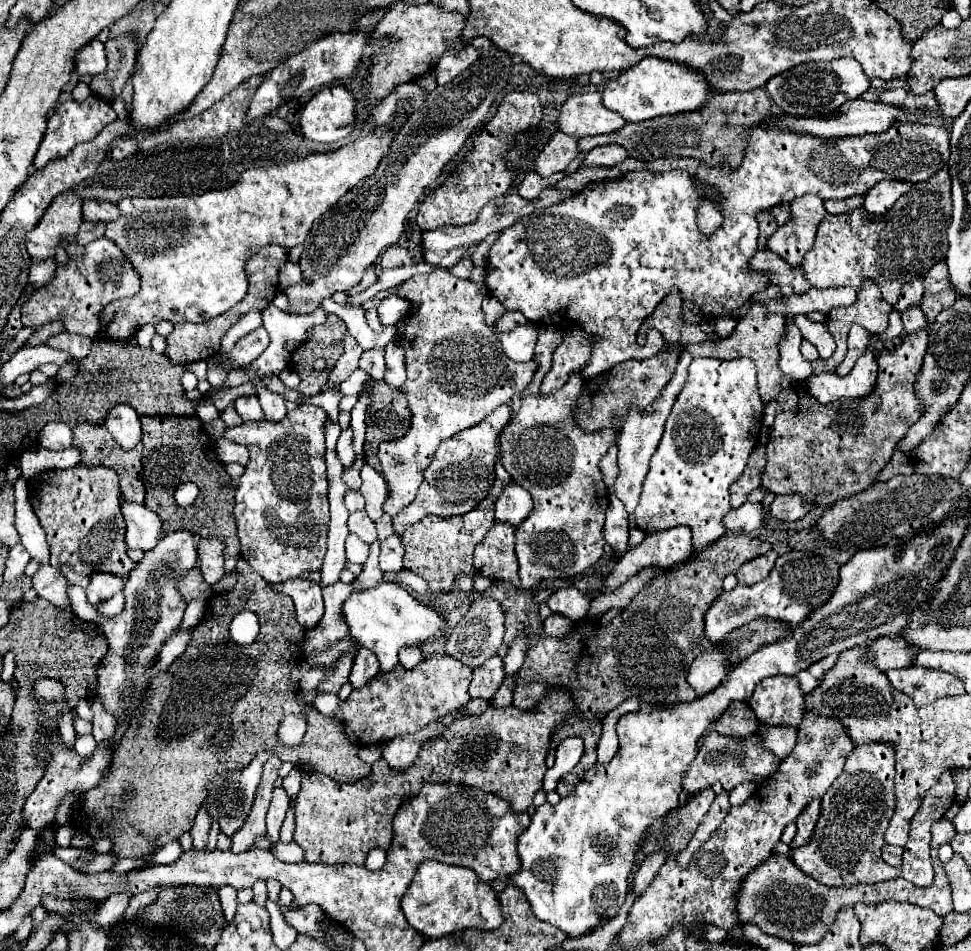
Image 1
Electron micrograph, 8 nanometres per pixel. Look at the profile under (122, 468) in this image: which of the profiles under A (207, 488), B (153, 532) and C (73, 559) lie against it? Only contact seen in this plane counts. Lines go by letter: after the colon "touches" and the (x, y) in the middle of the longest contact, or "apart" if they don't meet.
A: touches (142, 472)
B: touches (133, 502)
C: touches (101, 465)

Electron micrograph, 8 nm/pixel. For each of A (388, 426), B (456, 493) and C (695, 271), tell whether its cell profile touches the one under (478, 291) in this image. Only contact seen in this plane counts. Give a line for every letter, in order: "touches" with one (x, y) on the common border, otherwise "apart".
A: touches (397, 437)
B: touches (435, 452)
C: touches (486, 286)

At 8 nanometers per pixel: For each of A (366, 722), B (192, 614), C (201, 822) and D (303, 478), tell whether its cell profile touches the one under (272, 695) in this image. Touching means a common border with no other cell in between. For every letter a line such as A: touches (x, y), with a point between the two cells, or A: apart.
A: touches (340, 726)
B: touches (203, 615)
C: touches (195, 817)
D: touches (254, 570)

